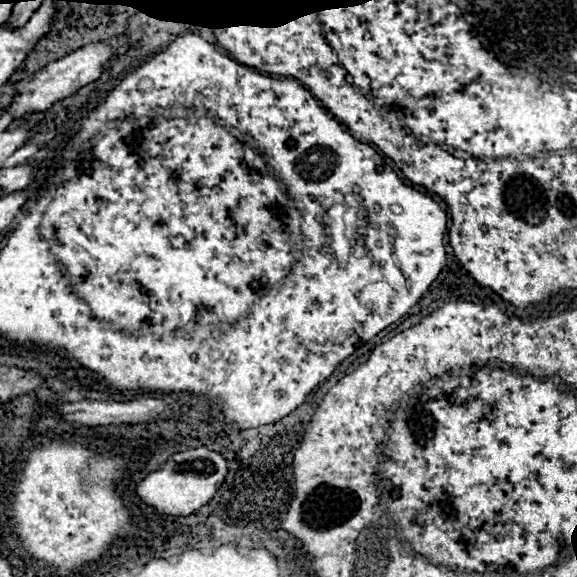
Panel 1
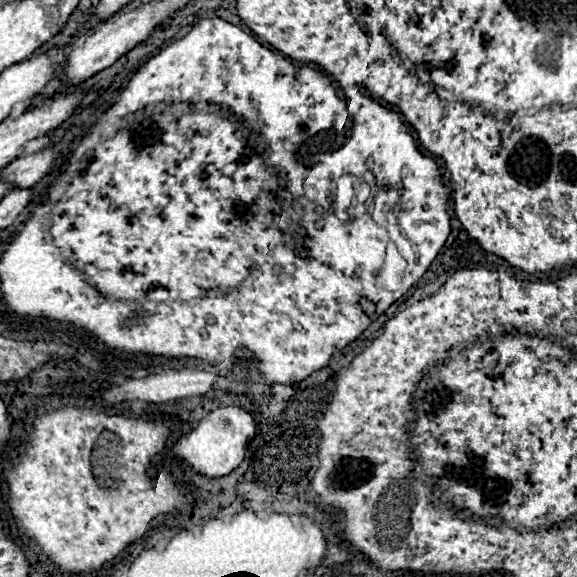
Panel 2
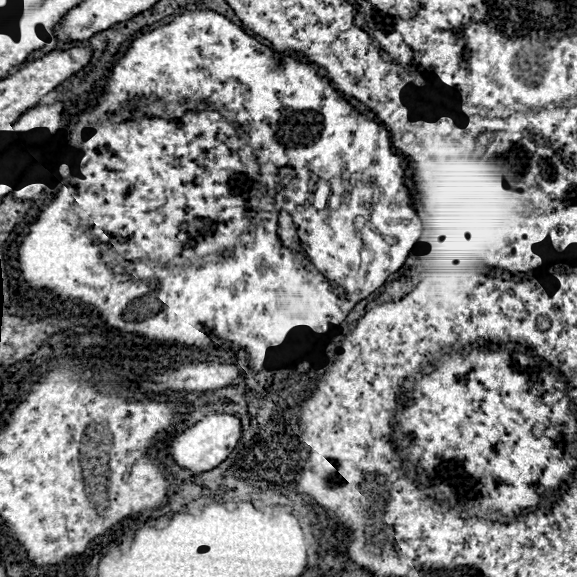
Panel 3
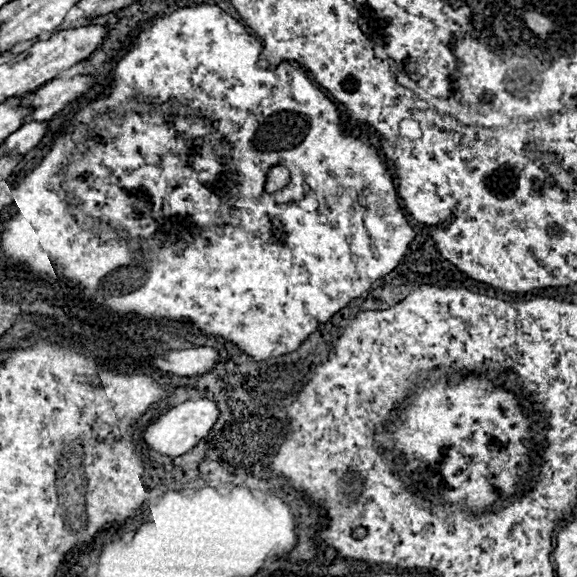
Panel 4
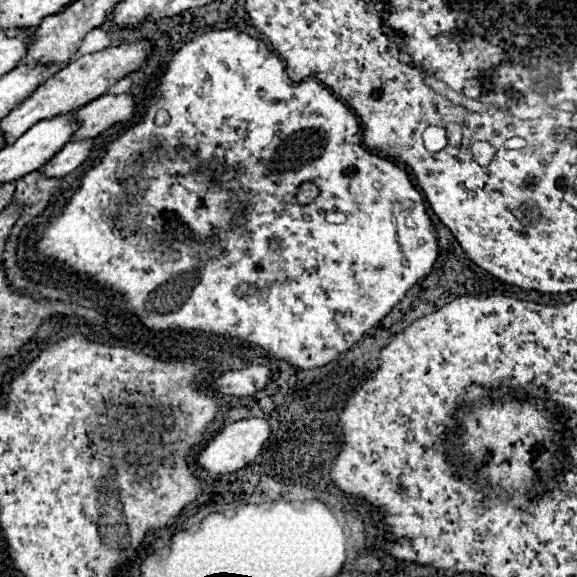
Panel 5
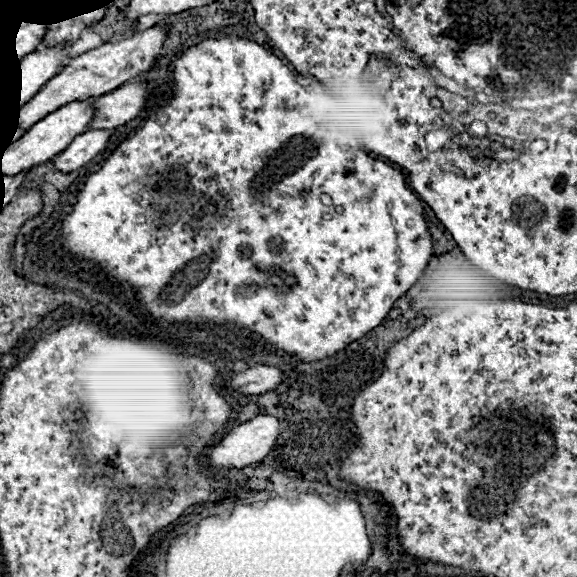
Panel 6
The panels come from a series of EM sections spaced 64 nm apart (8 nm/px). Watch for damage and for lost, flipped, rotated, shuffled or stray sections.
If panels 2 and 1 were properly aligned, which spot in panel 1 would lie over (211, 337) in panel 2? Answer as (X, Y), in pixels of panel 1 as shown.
(205, 363)

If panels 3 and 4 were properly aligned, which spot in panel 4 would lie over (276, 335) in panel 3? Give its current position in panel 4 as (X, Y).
(256, 334)

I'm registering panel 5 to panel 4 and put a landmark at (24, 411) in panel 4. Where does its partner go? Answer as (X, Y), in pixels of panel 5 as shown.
(58, 421)

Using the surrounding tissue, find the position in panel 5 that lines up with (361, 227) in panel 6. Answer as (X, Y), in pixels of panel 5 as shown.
(361, 227)

